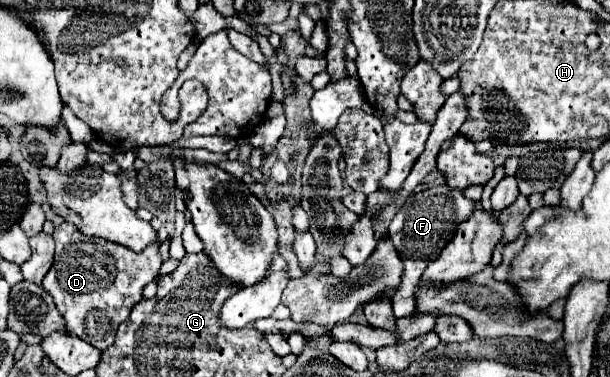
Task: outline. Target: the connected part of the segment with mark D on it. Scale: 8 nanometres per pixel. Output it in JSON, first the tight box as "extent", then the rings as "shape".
{"extent":[43,221,161,351],"shape":[[[63,221],[61,225],[55,227],[53,239],[57,245],[55,247],[55,261],[43,279],[43,287],[51,293],[59,313],[65,317],[69,333],[77,335],[79,339],[83,339],[103,351],[115,343],[117,327],[129,317],[133,305],[137,305],[141,301],[143,287],[157,279],[157,271],[161,265],[159,243],[155,241],[155,245],[147,245],[145,251],[135,253],[135,251],[131,251],[123,245],[117,245],[113,241],[105,241],[99,237],[87,237],[87,235],[79,233],[79,229],[75,229],[75,225],[67,223],[67,221]]]}

